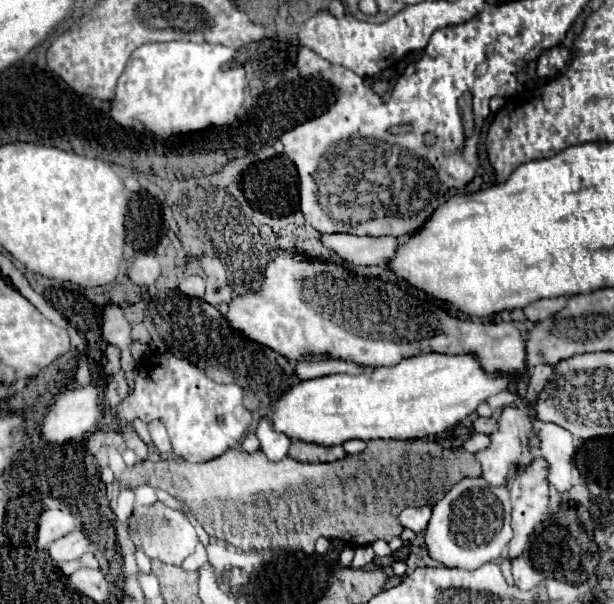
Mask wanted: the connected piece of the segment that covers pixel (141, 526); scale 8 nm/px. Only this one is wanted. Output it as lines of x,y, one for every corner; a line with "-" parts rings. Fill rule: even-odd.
160,500
152,506
136,506
132,516
128,518
128,536
132,538
134,546
140,548
150,560
160,560
164,564
176,566
180,566
198,544
198,534
186,514
162,504

